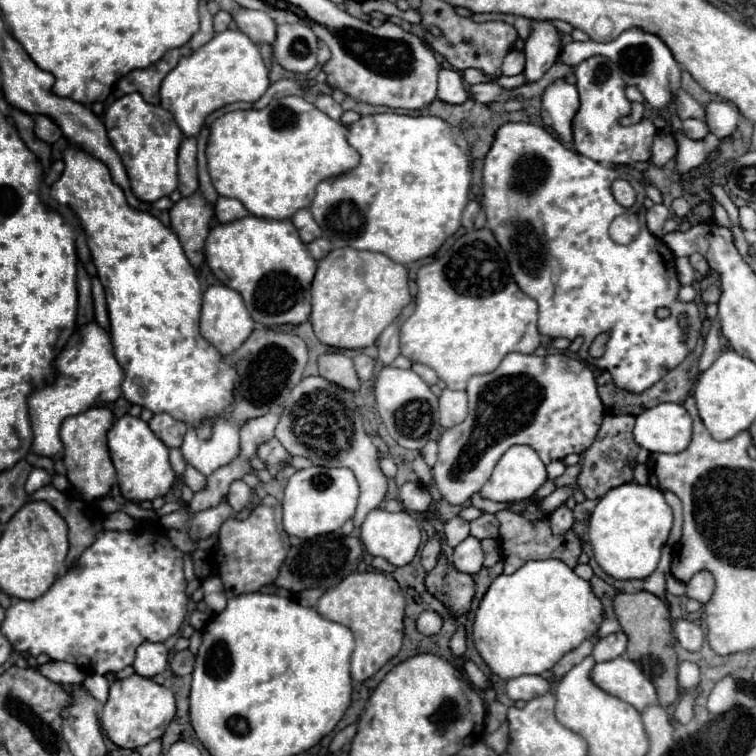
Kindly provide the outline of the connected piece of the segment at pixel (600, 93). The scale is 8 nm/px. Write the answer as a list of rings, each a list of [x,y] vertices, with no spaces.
[[[591,57],[575,67],[577,91],[581,105],[573,117],[573,147],[579,155],[597,163],[633,165],[649,161],[651,145],[657,129],[651,119],[641,119],[635,125],[621,125],[619,119],[631,113],[631,101],[625,99],[625,81],[619,77],[619,69],[607,61],[607,57]]]

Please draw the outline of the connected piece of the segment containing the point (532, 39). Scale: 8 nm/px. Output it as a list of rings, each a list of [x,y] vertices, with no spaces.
[[[533,21],[529,39],[525,41],[525,81],[535,83],[557,61],[559,55],[559,31],[549,21]]]

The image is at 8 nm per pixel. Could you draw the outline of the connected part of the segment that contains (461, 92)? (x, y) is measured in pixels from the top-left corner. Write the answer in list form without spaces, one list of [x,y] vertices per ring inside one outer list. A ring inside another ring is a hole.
[[[441,69],[439,71],[437,99],[441,99],[443,103],[451,103],[451,105],[461,105],[469,99],[469,95],[463,87],[463,77],[459,71],[455,71],[455,69]]]

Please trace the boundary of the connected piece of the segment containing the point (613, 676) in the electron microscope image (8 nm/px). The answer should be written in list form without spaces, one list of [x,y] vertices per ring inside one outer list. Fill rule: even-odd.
[[[617,657],[613,661],[597,663],[591,671],[591,679],[609,695],[615,695],[621,701],[633,705],[639,713],[645,707],[657,703],[657,693],[653,683],[627,657]]]

